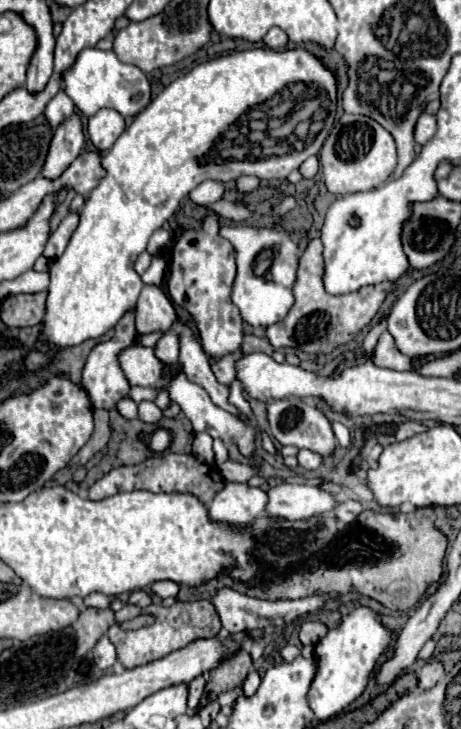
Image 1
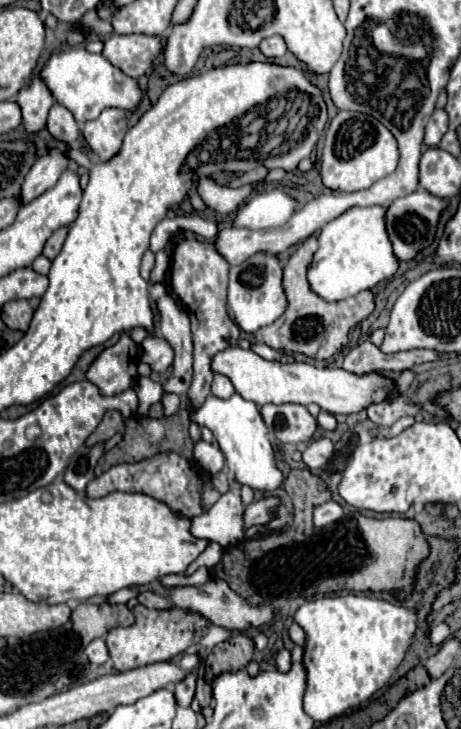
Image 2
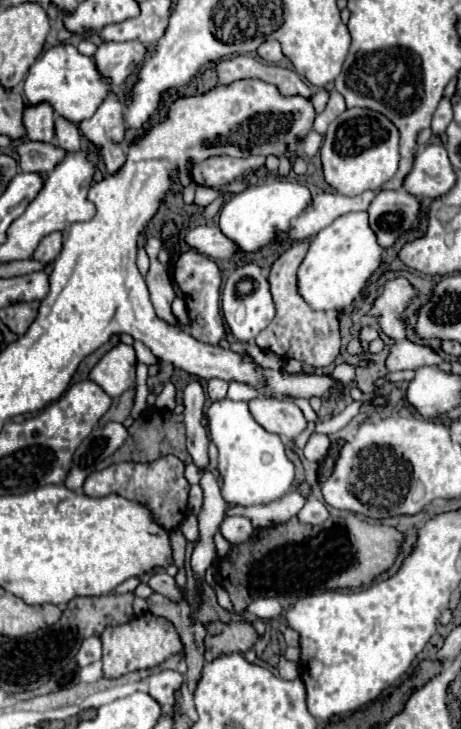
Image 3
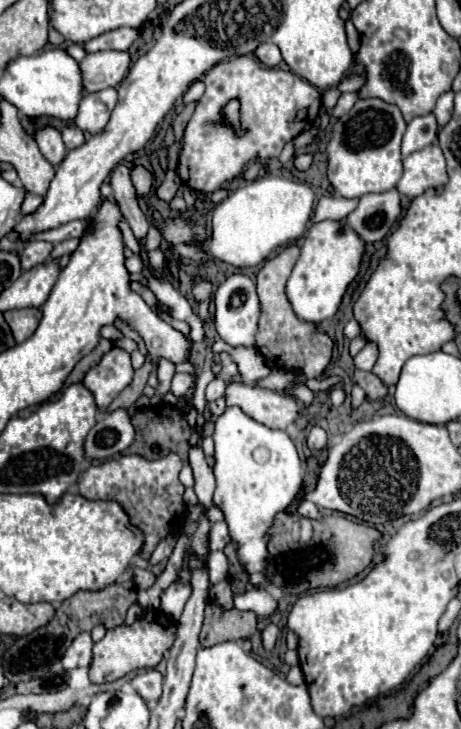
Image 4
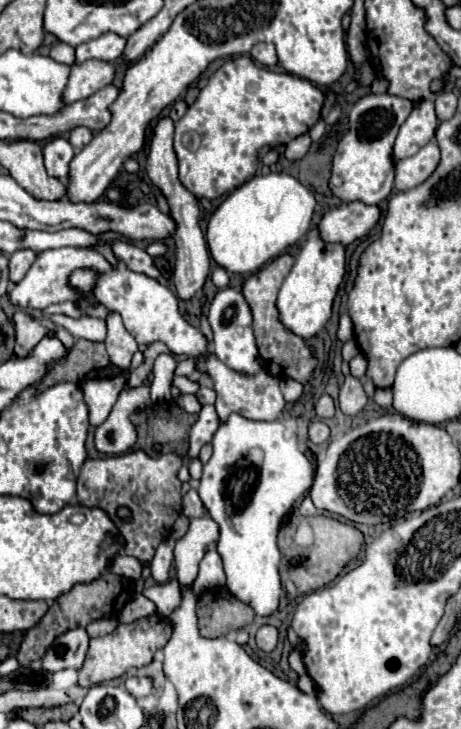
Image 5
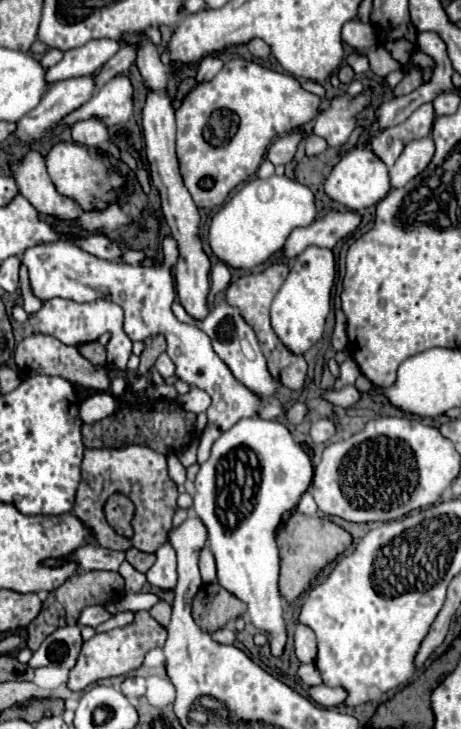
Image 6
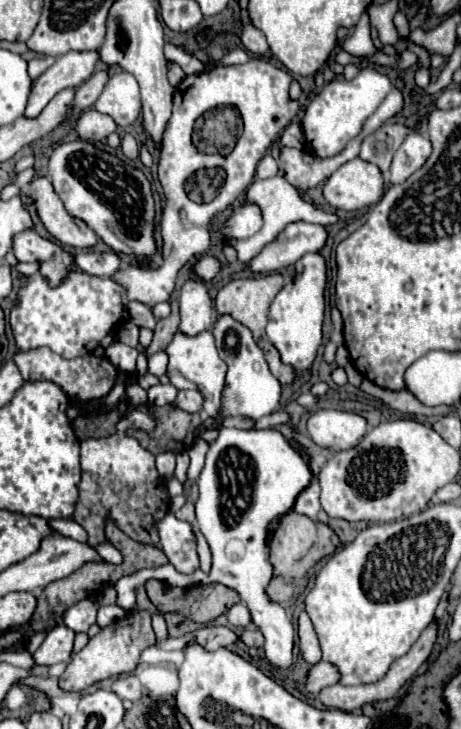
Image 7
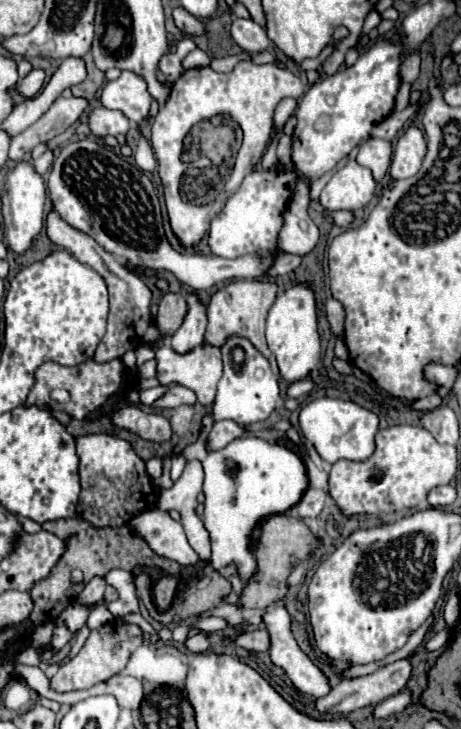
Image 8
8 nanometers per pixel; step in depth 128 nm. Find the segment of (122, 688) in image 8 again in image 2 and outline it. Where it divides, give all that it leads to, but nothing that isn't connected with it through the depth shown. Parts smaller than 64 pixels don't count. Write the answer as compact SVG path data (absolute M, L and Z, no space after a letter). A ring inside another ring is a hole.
M188 674L182 682L176 684L176 690L174 690L174 696L176 696L178 706L188 708L192 704L194 694L196 694L196 676L194 674Z

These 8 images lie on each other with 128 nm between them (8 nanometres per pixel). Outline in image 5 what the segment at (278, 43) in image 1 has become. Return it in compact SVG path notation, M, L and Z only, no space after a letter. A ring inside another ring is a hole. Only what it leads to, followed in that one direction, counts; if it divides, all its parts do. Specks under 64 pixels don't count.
M262 42L262 44L256 44L250 54L252 54L254 60L258 60L258 62L264 64L264 66L274 66L274 64L278 62L274 44L264 44L264 42Z

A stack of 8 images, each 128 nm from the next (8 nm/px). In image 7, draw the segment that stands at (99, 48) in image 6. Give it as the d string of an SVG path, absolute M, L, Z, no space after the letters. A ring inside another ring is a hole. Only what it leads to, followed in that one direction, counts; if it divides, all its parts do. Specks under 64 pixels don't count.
M98 50L68 52L64 56L58 56L56 62L34 82L24 116L38 116L56 92L64 88L78 88L82 82L86 82L94 74L94 66L98 60Z

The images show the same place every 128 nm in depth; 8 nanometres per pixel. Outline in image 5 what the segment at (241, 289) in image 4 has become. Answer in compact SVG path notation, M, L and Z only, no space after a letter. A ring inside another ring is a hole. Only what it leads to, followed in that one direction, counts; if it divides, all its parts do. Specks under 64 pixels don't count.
M224 288L220 290L212 304L210 304L210 312L208 312L208 322L214 330L214 354L232 370L242 372L242 374L256 374L262 370L260 358L258 358L258 348L254 342L254 334L252 334L252 312L248 308L248 302L244 300L242 290L236 288Z

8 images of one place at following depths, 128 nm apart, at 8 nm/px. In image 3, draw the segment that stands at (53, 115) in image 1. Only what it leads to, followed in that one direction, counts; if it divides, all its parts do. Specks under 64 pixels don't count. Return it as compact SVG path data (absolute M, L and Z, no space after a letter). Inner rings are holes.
M62 116L56 118L56 140L58 146L68 150L68 152L78 152L80 150L80 130L74 122L64 120Z

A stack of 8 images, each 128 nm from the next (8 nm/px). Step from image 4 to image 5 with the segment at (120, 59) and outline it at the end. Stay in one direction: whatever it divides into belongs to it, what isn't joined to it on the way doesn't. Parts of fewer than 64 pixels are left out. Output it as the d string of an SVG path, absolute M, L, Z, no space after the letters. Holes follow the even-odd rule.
M86 60L84 64L74 64L70 72L68 86L64 90L64 102L72 104L76 100L84 100L94 92L106 88L114 82L116 68L106 60Z

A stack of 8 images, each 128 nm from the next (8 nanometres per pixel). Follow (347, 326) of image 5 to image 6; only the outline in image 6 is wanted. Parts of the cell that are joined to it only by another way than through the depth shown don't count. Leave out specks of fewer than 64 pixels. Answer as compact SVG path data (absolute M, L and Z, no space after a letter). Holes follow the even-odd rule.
M336 310L336 326L334 326L334 334L332 334L332 346L336 350L342 350L348 344L346 338L346 316L342 310Z

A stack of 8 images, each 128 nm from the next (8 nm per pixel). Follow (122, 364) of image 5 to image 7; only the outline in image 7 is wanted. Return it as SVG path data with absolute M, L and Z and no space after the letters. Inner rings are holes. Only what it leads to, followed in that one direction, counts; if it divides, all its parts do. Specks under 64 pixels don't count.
M72 272L62 286L50 288L42 276L30 276L28 282L20 288L18 292L20 306L10 312L10 326L16 338L18 350L30 350L30 348L40 348L48 346L56 354L62 354L64 358L78 358L84 354L90 354L96 350L96 342L100 342L106 334L110 334L124 318L124 298L122 298L122 288L110 280L110 278L98 278L98 276L88 276L84 272Z

